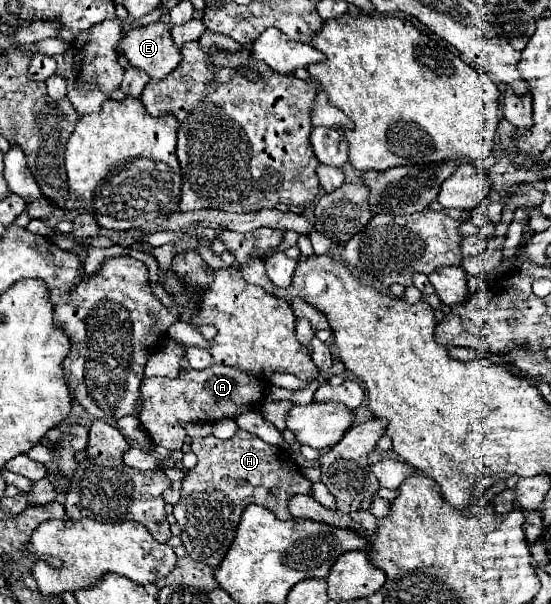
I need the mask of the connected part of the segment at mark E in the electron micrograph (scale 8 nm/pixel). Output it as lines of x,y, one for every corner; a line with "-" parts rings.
157,21
145,27
135,27
121,39
121,47
133,67
143,69
149,77
155,77
155,79
165,77
181,63
181,51
175,47
173,37
171,37
171,23

